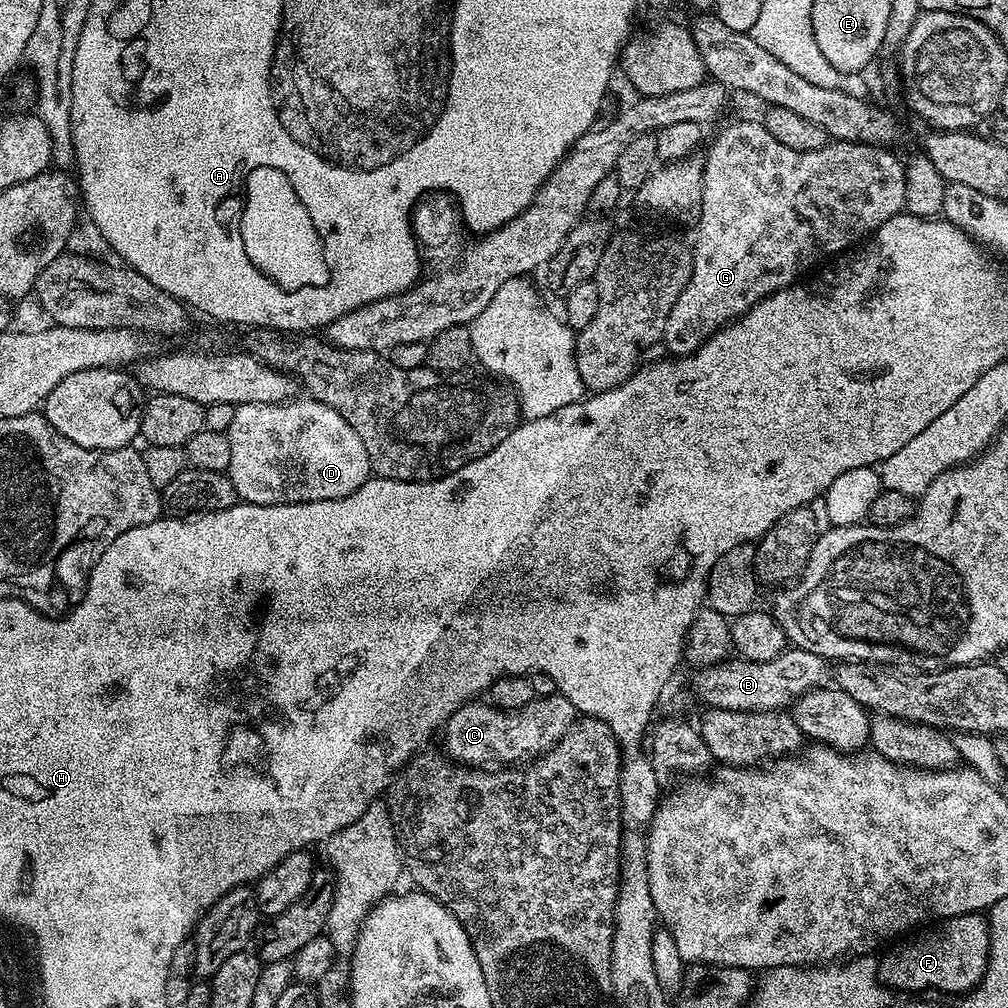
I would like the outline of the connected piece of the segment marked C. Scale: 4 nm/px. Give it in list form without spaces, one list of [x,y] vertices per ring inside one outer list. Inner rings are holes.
[[[541,696],[524,708],[501,710],[491,703],[469,702],[448,719],[442,729],[449,761],[469,768],[516,766],[543,756],[570,730],[578,716],[565,696]]]

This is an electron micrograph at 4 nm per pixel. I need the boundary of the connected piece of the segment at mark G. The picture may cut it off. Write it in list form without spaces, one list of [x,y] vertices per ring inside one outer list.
[[[740,120],[737,124],[726,125],[725,128],[713,138],[712,145],[708,148],[708,157],[703,157],[702,160],[704,181],[702,182],[701,208],[698,217],[698,225],[700,224],[700,229],[696,232],[696,244],[694,243],[694,247],[692,248],[692,273],[690,274],[690,282],[686,282],[686,290],[682,290],[682,294],[678,294],[678,302],[674,302],[674,310],[670,310],[670,318],[666,318],[666,326],[664,327],[664,335],[662,337],[663,347],[668,347],[669,350],[672,351],[669,353],[671,353],[673,357],[692,355],[692,353],[697,352],[697,350],[700,349],[700,347],[702,347],[702,345],[704,345],[704,343],[706,343],[717,330],[723,328],[725,324],[730,324],[733,320],[738,320],[741,316],[746,315],[749,310],[758,303],[758,301],[764,300],[767,296],[773,296],[778,290],[788,288],[791,284],[797,283],[797,281],[803,277],[800,275],[802,275],[803,272],[810,271],[819,260],[824,260],[827,256],[836,258],[841,254],[847,253],[853,246],[859,245],[865,238],[871,236],[872,233],[877,232],[882,226],[882,222],[886,222],[891,216],[898,216],[901,212],[905,211],[904,199],[906,198],[906,174],[904,173],[904,160],[901,159],[901,157],[896,157],[892,152],[895,151],[889,150],[887,147],[878,144],[859,144],[858,142],[848,142],[846,140],[832,140],[821,146],[820,149],[806,150],[806,152],[803,153],[801,150],[790,150],[789,147],[782,145],[772,134],[767,132],[763,123],[756,121],[755,124],[752,120]]]

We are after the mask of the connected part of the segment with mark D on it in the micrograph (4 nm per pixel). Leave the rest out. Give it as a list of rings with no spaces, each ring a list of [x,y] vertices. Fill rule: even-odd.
[[[293,398],[291,400],[285,400],[283,404],[241,404],[236,409],[236,413],[234,414],[234,420],[230,424],[228,430],[226,431],[226,435],[228,441],[230,442],[230,466],[228,467],[226,475],[232,479],[234,482],[234,490],[236,491],[237,497],[243,502],[254,505],[278,505],[278,504],[301,504],[306,501],[328,501],[333,500],[338,497],[345,497],[347,494],[354,494],[354,490],[358,490],[365,484],[366,481],[370,479],[373,475],[372,463],[370,462],[370,458],[366,454],[366,446],[362,446],[362,438],[358,438],[358,434],[354,434],[354,426],[350,426],[346,422],[346,418],[342,418],[342,414],[338,414],[338,410],[334,410],[330,406],[326,406],[322,402],[318,402],[317,400],[311,398],[303,398],[304,400],[300,400],[301,398]]]

